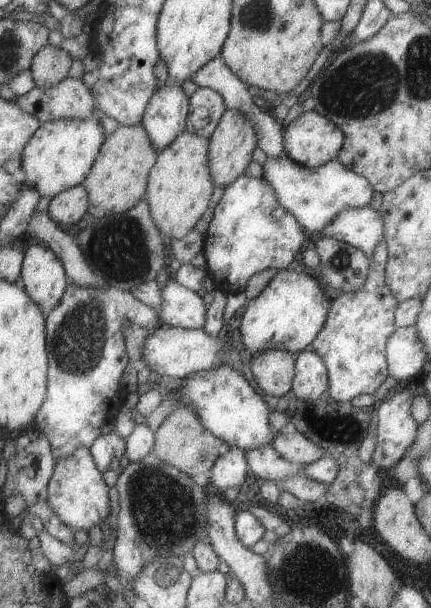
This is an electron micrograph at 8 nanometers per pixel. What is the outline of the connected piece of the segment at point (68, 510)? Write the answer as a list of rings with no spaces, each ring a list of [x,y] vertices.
[[[85,447],[75,449],[71,455],[54,463],[53,473],[48,481],[47,505],[65,527],[89,533],[91,527],[97,527],[101,521],[109,517],[108,486],[103,483],[101,472]]]

